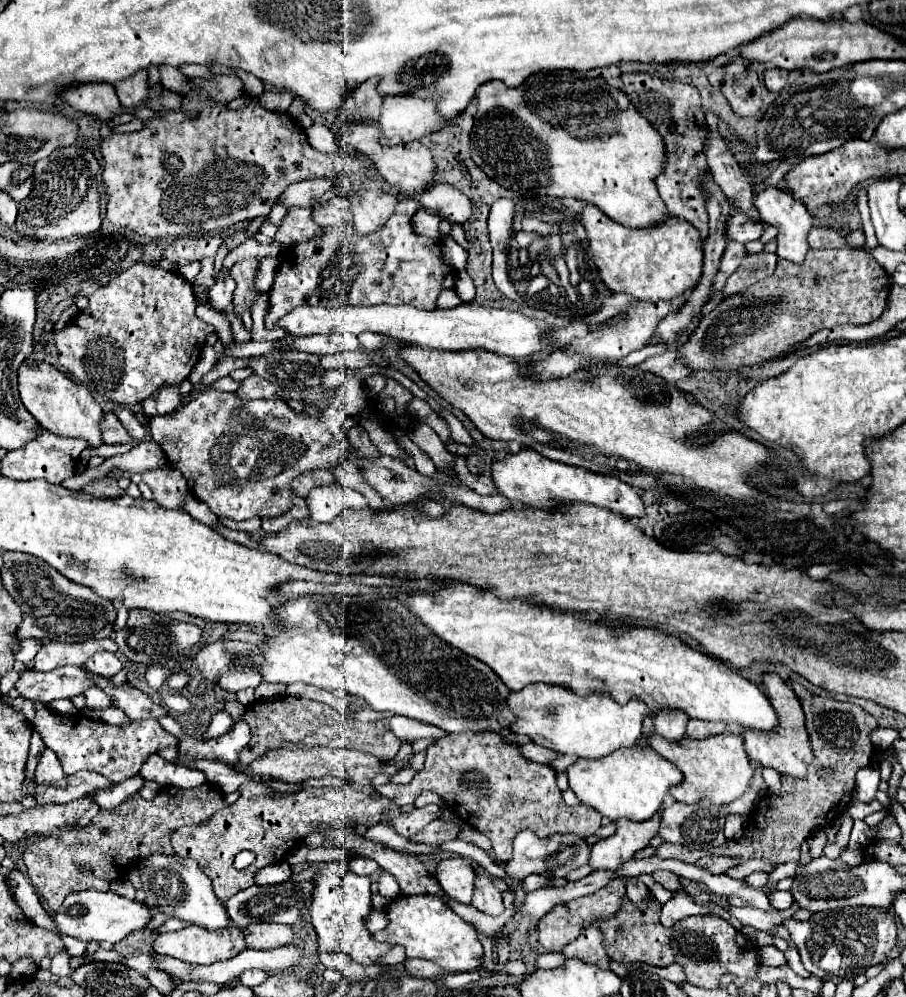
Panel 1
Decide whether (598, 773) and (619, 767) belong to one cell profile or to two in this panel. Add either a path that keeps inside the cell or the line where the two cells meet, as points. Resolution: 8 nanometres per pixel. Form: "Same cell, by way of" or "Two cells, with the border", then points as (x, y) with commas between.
Same cell, by way of (609, 766)

